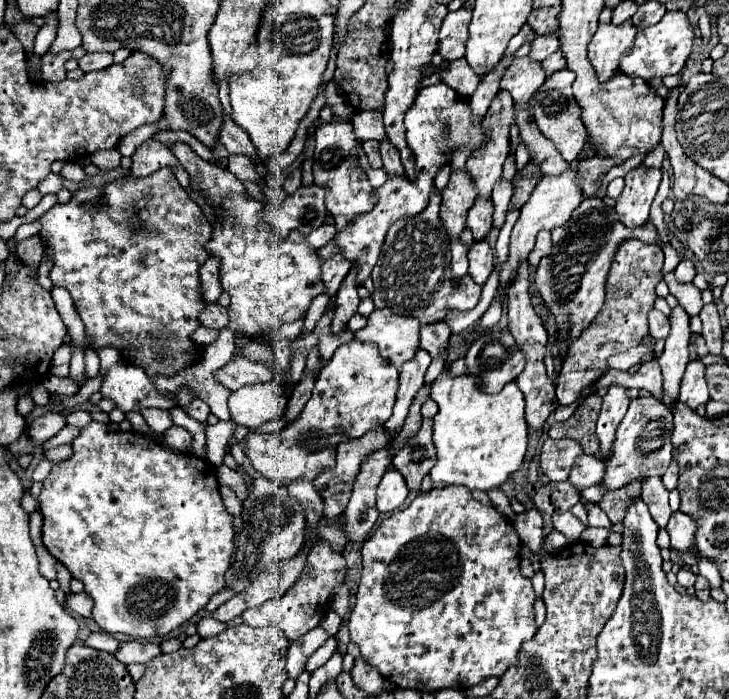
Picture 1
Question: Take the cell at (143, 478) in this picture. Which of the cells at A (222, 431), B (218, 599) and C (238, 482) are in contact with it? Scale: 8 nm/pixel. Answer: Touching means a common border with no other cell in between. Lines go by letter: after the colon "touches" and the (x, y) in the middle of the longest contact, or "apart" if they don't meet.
A: touches (209, 462)
B: touches (213, 595)
C: touches (216, 476)

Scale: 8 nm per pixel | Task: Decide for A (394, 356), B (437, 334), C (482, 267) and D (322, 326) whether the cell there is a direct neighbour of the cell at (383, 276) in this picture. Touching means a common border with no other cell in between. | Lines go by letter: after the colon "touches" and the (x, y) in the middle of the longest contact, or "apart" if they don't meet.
A: touches (399, 314)
B: touches (432, 321)
C: touches (474, 281)
D: apart

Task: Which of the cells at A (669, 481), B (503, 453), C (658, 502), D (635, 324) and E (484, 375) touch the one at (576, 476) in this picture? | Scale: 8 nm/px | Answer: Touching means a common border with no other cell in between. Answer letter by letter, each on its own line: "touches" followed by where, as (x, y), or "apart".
A: apart
B: apart
C: apart
D: apart
E: apart

